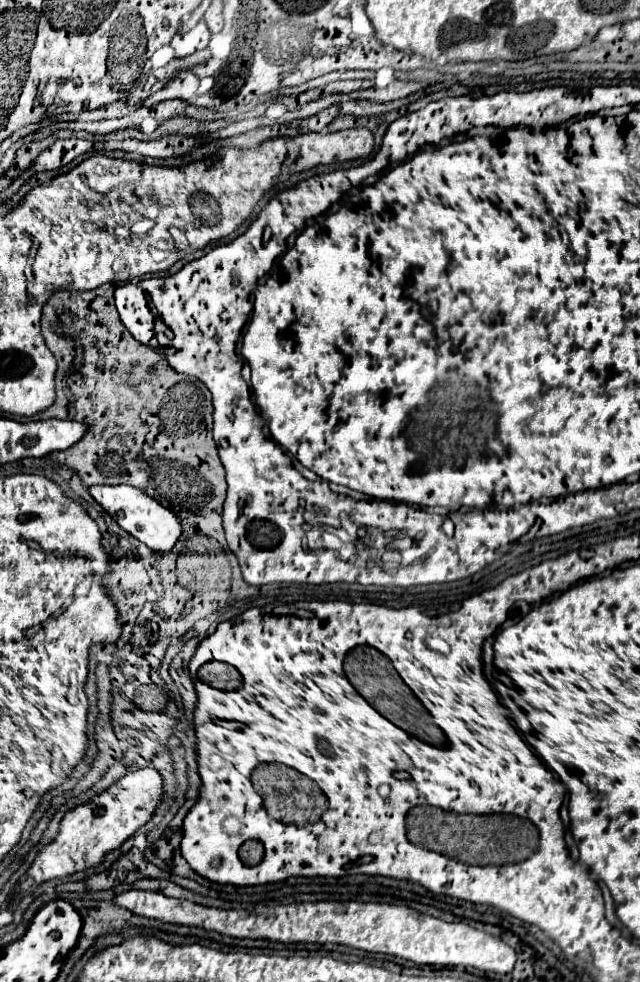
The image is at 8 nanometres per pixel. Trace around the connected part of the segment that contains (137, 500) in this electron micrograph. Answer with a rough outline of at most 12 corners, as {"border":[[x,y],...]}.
{"border":[[133,486],[91,496],[153,552],[181,536],[177,512]]}

